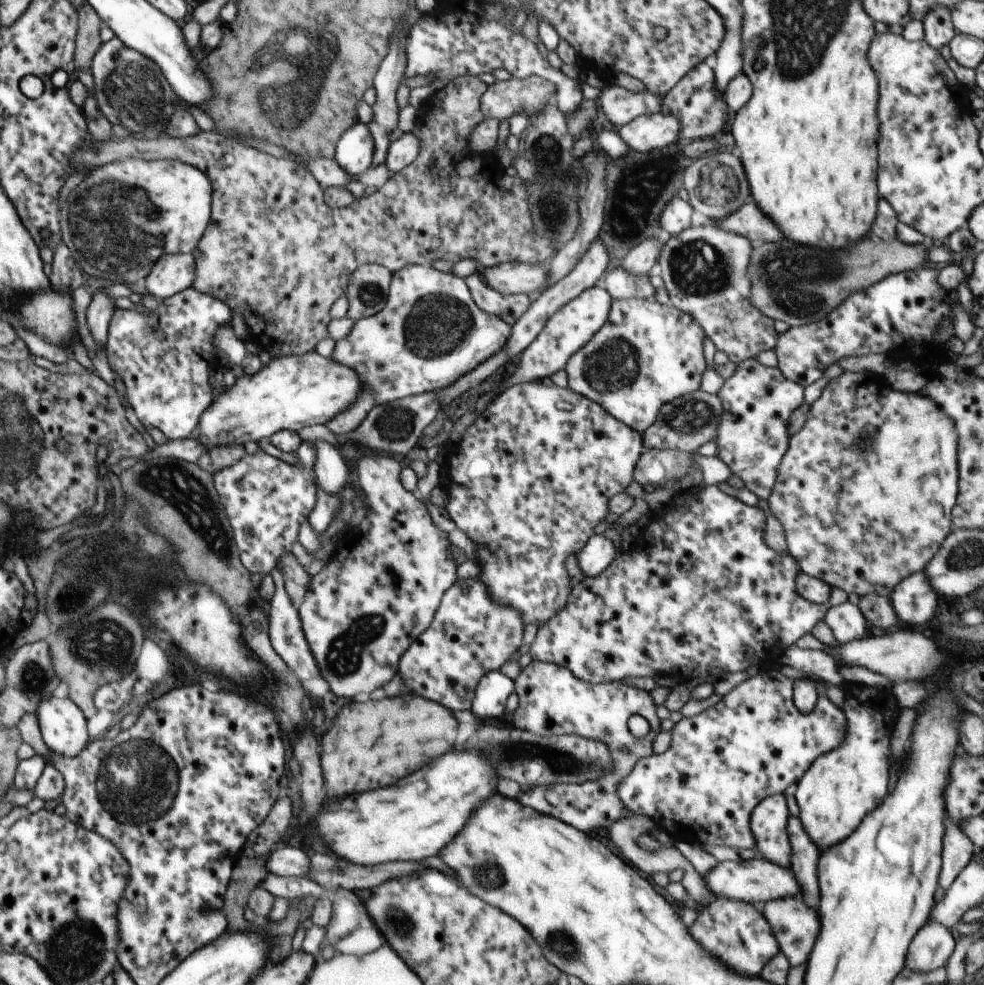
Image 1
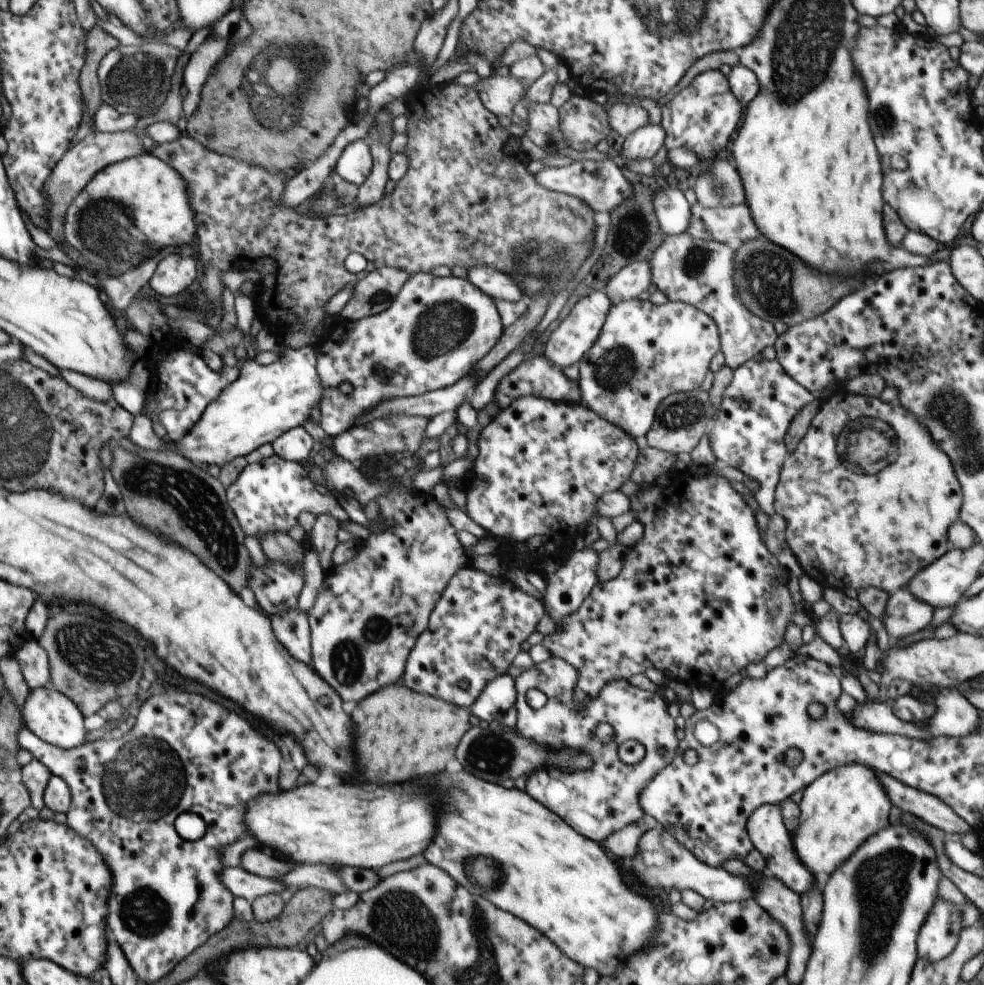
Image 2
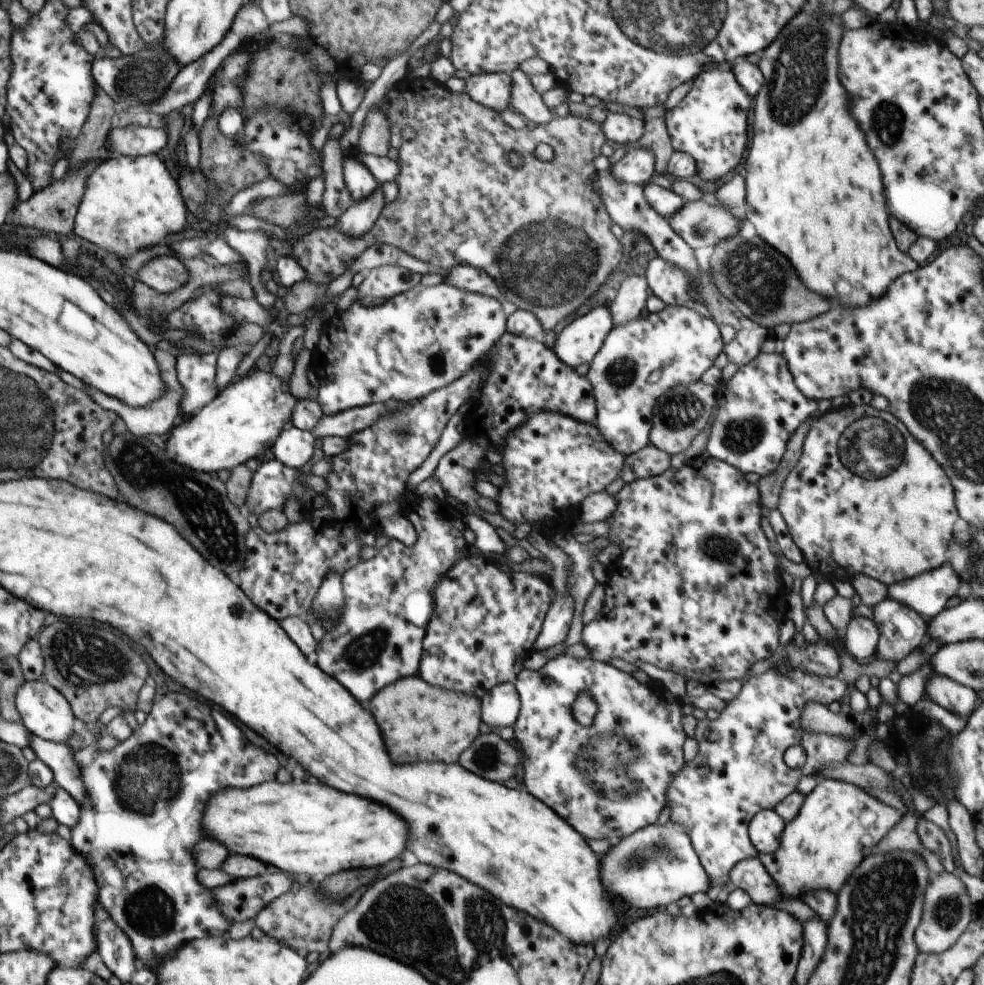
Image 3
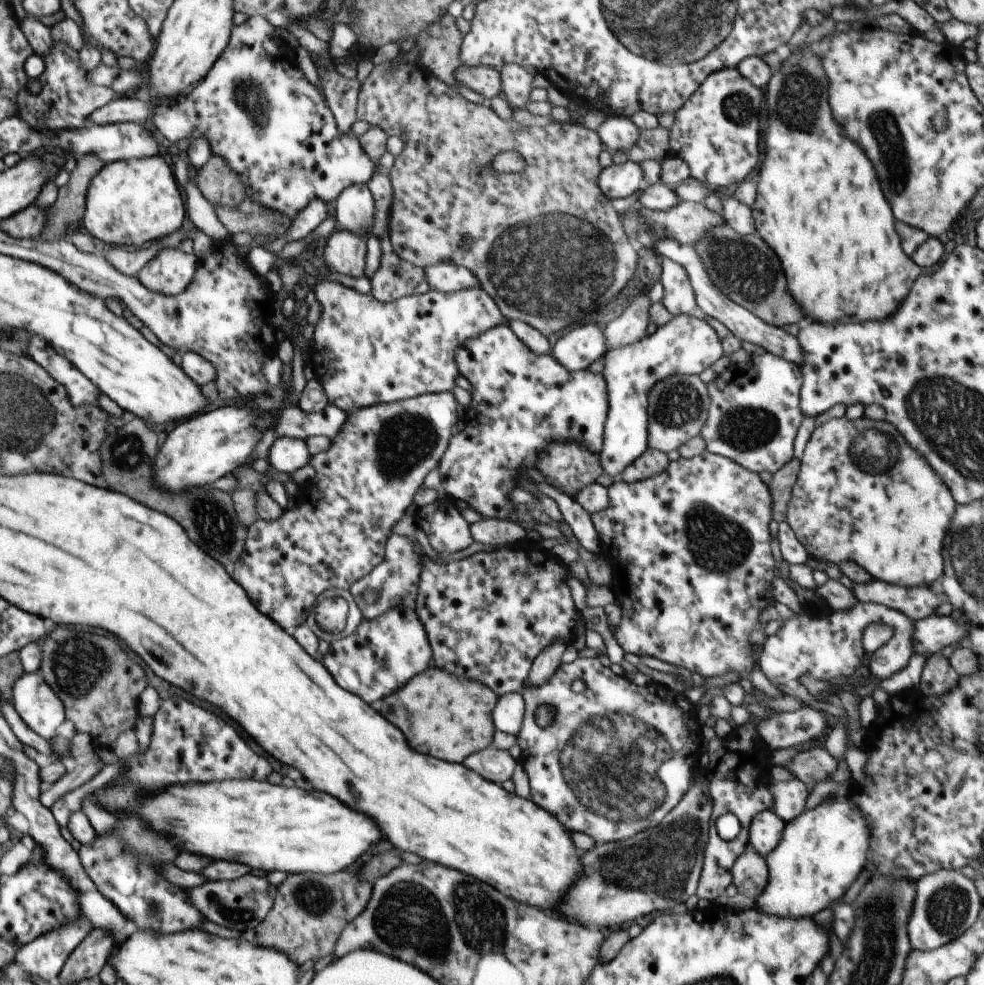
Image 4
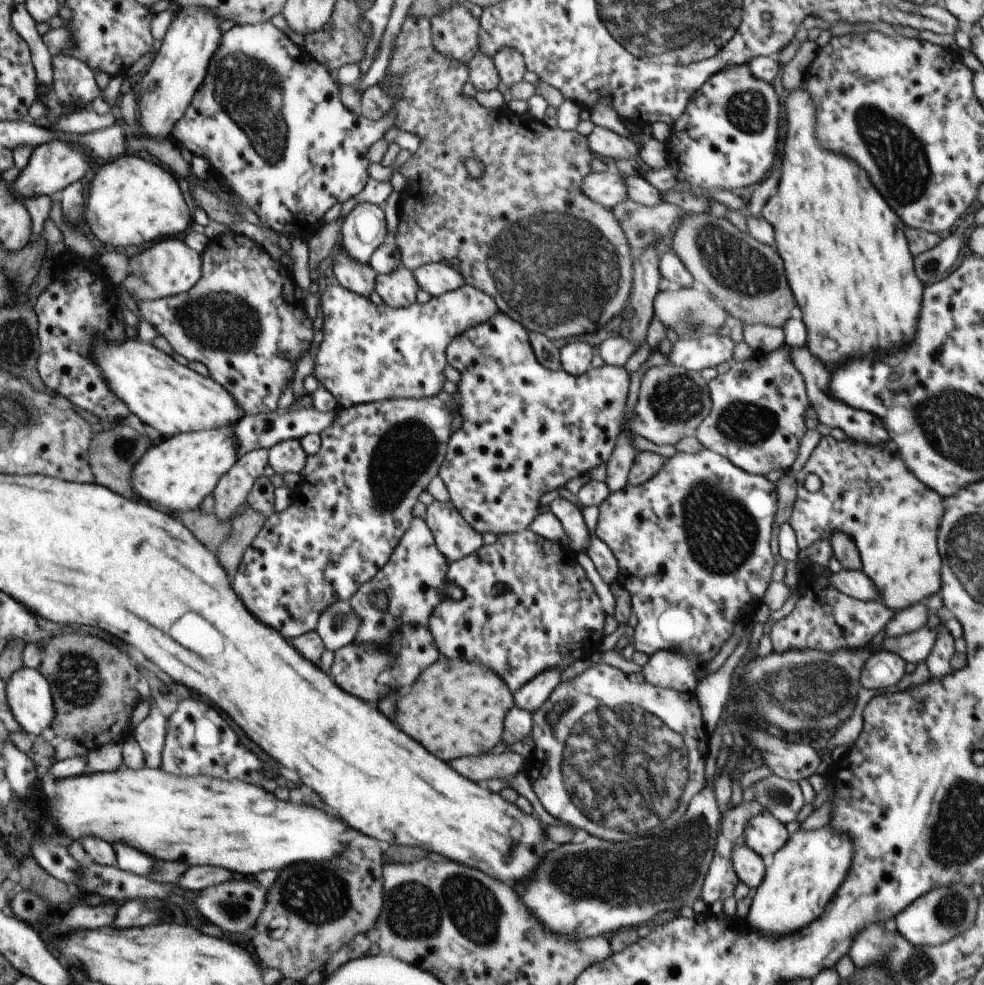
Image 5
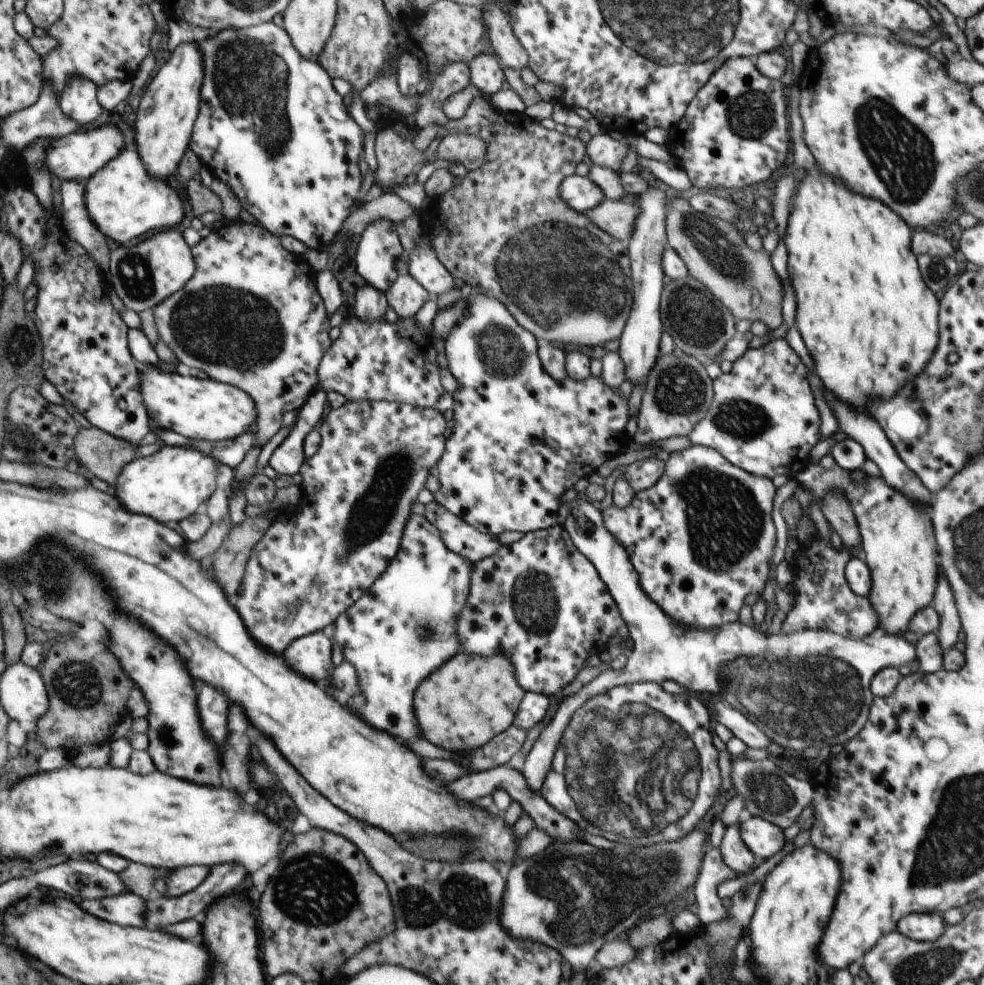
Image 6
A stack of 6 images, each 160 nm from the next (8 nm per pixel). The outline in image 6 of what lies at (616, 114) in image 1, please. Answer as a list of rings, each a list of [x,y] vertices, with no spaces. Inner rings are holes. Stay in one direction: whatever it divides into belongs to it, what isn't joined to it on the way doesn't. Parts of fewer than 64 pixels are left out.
[[[607,131],[596,134],[587,142],[587,161],[620,173],[620,166],[627,149],[628,146],[610,137]]]

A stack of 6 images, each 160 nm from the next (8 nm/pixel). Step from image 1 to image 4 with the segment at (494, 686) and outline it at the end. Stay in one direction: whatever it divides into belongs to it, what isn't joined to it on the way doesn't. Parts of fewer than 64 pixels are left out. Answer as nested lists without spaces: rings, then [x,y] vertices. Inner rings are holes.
[[[510,693],[499,698],[493,710],[496,730],[517,735],[522,728],[525,715],[525,700],[518,693]]]

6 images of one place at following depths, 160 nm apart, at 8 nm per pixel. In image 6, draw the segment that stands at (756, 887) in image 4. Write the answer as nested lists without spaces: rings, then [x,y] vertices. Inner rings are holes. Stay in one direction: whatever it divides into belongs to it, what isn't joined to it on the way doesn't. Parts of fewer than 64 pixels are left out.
[[[736,822],[726,828],[719,847],[724,862],[738,874],[752,872],[754,855],[747,844],[742,840],[739,828],[741,824]]]

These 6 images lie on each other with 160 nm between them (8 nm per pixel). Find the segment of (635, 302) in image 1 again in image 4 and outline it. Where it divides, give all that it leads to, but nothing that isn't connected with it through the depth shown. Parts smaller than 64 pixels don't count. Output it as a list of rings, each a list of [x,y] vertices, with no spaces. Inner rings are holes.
[[[683,314],[658,327],[654,334],[630,346],[610,349],[605,353],[603,375],[607,384],[609,411],[605,422],[603,449],[599,463],[615,480],[649,447],[647,394],[651,386],[670,375],[699,375],[723,354],[716,330],[704,320]]]

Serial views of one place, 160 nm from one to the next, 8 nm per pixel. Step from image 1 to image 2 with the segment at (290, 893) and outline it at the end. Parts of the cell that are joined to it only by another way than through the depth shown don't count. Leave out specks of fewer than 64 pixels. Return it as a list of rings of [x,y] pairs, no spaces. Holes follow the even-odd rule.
[[[224,867],[219,874],[220,882],[234,897],[241,896],[251,903],[255,898],[267,894],[280,894],[290,888],[278,879],[261,877],[242,867]]]

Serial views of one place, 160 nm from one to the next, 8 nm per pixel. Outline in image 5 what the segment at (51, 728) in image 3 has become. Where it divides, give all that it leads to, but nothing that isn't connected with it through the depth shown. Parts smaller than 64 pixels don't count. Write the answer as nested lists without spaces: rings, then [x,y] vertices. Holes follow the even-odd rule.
[[[22,667],[12,674],[7,680],[8,701],[13,717],[18,724],[33,738],[40,735],[44,728],[50,728],[55,715],[55,706],[52,698],[51,688],[46,682],[43,674],[38,669]]]

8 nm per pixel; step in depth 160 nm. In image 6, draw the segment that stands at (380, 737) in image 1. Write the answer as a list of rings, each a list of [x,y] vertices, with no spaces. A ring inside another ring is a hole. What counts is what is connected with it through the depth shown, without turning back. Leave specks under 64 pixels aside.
[[[460,652],[446,662],[446,666],[436,670],[426,682],[422,682],[418,694],[414,694],[414,708],[422,734],[428,742],[446,748],[448,752],[477,752],[497,734],[510,728],[526,693],[517,681],[512,661],[504,653],[483,657]]]

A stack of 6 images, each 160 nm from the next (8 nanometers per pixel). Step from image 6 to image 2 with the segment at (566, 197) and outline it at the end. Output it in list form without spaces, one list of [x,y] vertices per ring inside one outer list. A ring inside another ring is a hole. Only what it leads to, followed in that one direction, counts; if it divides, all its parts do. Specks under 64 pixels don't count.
[[[648,124],[622,140],[621,156],[628,161],[654,160],[655,154],[664,146],[665,141],[665,130]]]

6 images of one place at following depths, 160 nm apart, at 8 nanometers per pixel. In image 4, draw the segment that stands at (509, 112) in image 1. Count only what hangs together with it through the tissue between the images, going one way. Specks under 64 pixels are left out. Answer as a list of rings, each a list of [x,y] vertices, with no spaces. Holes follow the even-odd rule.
[[[461,64],[456,70],[456,79],[466,86],[466,89],[472,89],[488,100],[500,94],[501,78],[499,71],[494,67]]]

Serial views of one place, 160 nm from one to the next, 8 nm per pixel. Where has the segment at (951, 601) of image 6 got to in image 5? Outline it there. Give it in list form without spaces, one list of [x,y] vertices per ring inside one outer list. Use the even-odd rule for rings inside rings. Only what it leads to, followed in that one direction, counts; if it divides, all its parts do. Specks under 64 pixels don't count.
[[[940,623],[936,628],[937,637],[931,653],[927,656],[925,663],[931,672],[932,678],[941,679],[941,676],[951,673],[951,658],[956,652],[954,649],[954,637],[946,627],[945,623]]]

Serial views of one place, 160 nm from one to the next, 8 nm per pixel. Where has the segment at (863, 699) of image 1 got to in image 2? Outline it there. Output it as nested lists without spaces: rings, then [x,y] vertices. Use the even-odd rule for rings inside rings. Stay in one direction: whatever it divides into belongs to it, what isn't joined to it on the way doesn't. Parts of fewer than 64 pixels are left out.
[[[850,765],[832,769],[811,782],[803,793],[799,804],[801,810],[798,826],[791,834],[793,847],[799,861],[817,879],[829,877],[841,864],[844,864],[861,846],[876,832],[889,826],[888,814],[892,804],[874,776],[874,770],[864,768],[862,765]]]

